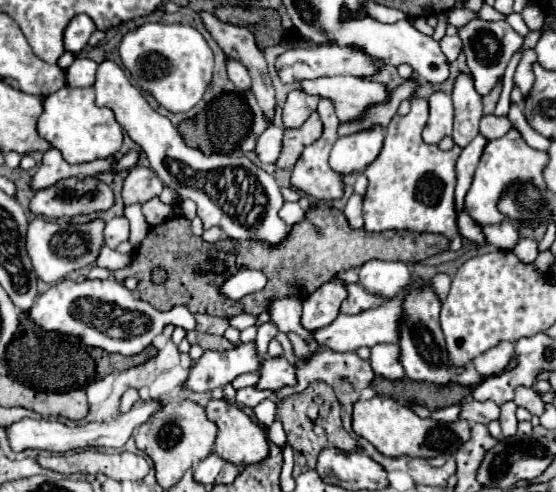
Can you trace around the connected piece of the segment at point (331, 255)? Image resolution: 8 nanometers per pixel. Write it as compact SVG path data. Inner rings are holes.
M312 207L306 211L306 219L300 225L292 225L290 237L280 245L280 247L270 247L260 241L218 241L214 245L206 243L202 237L192 235L190 231L190 221L184 217L172 217L170 221L150 227L146 239L140 243L136 249L132 261L124 269L116 269L114 277L122 283L126 277L136 277L138 279L138 291L142 301L150 303L158 311L170 311L170 307L184 305L192 313L208 313L208 315L218 315L218 317L232 317L238 313L250 313L258 315L266 311L266 301L272 297L298 297L306 299L314 289L318 289L322 283L328 283L334 273L350 267L360 267L370 259L382 259L382 261L404 261L404 263L418 263L424 261L432 255L438 255L450 247L450 239L444 235L432 235L432 233L414 233L414 231L394 231L394 233L368 233L364 229L352 229L348 227L348 221L342 211L334 207ZM152 269L162 269L166 273L166 281L162 283L152 283ZM240 269L258 269L266 275L268 283L262 291L250 293L238 301L232 301L224 295L218 295L216 283L222 283L228 275L240 271Z

